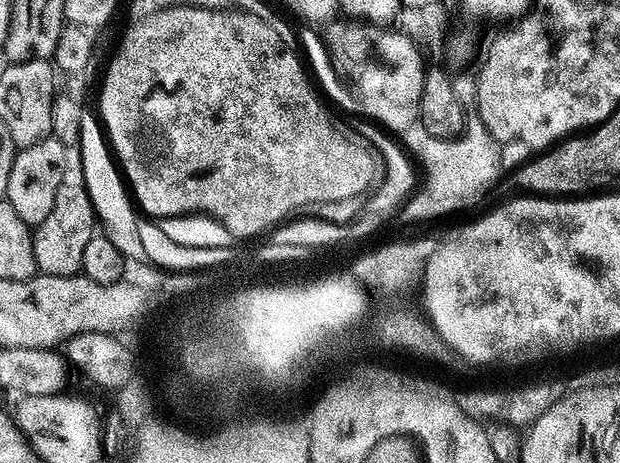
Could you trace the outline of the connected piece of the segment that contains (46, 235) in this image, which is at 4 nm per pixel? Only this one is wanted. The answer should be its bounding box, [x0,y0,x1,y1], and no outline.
[33,185,97,277]

